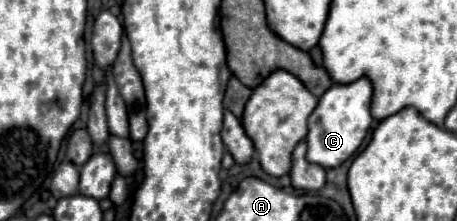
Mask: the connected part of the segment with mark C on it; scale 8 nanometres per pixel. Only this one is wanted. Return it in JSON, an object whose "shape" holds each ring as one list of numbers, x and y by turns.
{"shape":[[359,78,347,86,333,84,321,98,313,114,309,116,309,134,307,142,307,160,323,168,335,168,351,158,361,146,365,134,373,122,371,116,371,80]]}

